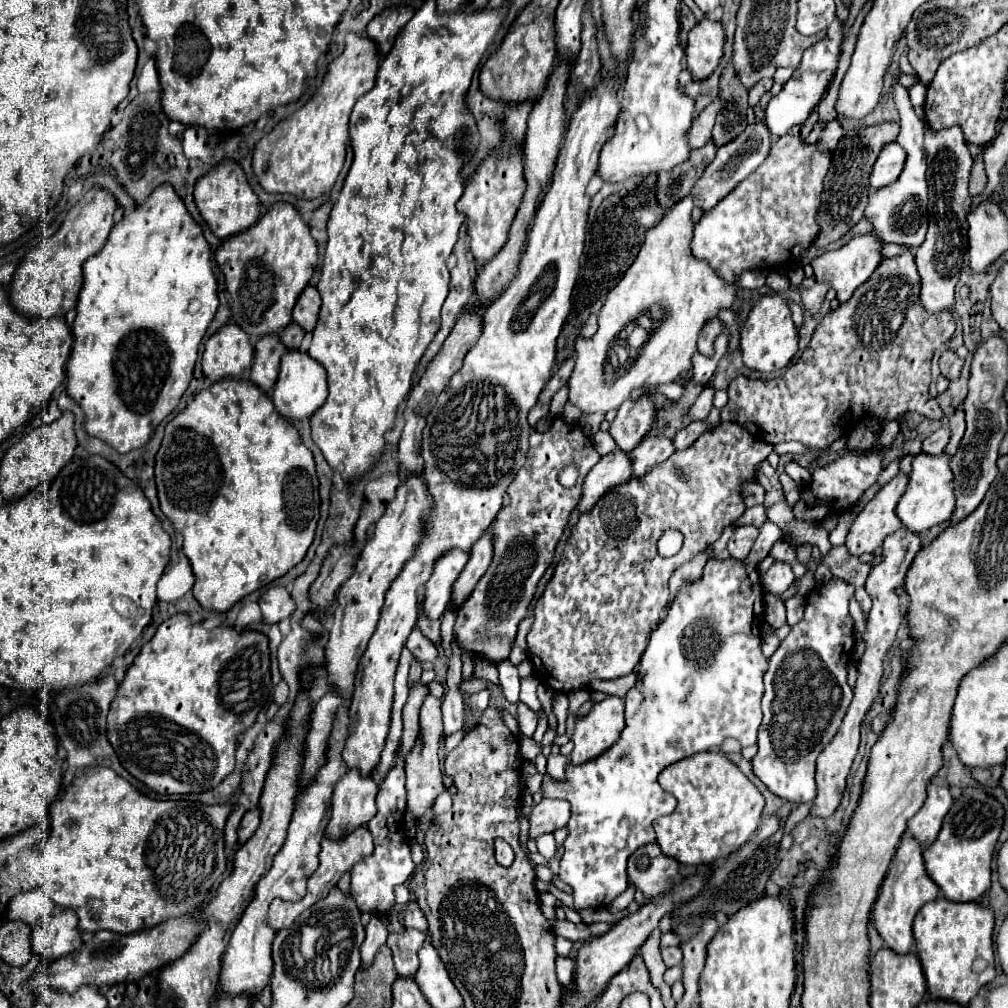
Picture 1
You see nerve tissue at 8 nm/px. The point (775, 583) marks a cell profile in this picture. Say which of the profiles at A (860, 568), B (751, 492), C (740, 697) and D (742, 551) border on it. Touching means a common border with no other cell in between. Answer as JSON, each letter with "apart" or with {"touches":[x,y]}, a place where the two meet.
{"A":"apart","B":"apart","C":{"touches":[761,583]},"D":"apart"}

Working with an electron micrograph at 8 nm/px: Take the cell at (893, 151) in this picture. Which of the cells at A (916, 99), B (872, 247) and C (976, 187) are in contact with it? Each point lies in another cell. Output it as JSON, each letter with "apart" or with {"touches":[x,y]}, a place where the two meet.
{"A":"apart","B":"apart","C":"apart"}

